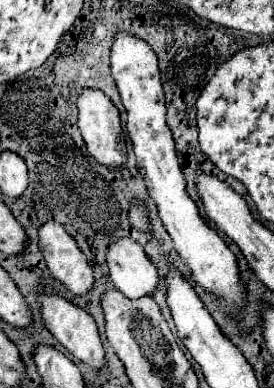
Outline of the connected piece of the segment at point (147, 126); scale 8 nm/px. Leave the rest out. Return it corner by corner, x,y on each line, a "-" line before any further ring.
118,32
110,48
110,70
122,96
122,104
128,112
126,128
134,146
138,170
146,182
150,198
158,206
158,214
164,222
164,228
172,236
174,248
192,270
194,280
208,292
214,292
220,298
220,306
230,316
234,316
244,306
246,288
242,286
238,276
236,256
232,254
228,244
202,220
198,206
186,192
186,180
180,170
170,128
166,124
164,90
154,50
148,46
148,42
136,38
134,34

